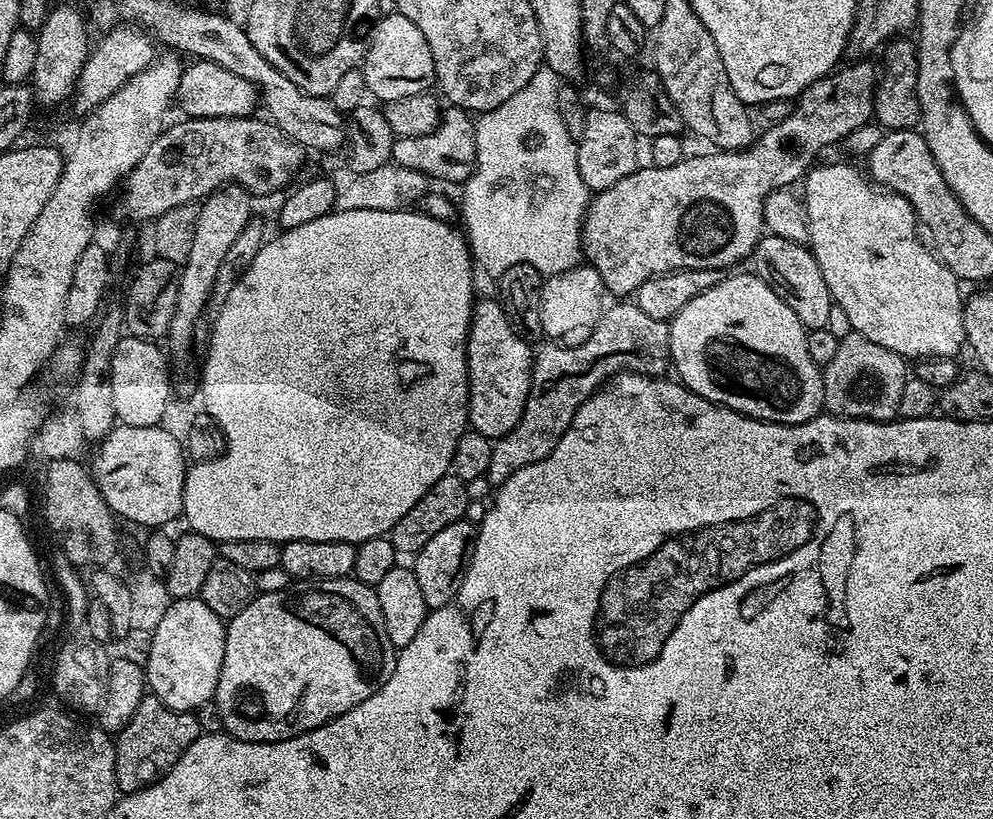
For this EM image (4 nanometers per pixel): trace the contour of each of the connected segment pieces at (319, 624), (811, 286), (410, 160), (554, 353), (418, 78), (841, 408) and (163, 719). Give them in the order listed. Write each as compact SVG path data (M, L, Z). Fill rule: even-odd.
M355 578L342 580L322 580L309 583L307 586L289 586L286 590L278 590L278 594L258 594L234 619L226 624L226 650L222 654L222 670L218 674L218 686L214 702L218 706L218 714L222 714L224 732L235 740L269 744L286 738L294 738L303 732L314 730L342 714L346 710L354 710L358 702L366 702L370 694L377 692L394 674L398 649L386 638L386 622L382 622L382 610L378 606L375 587L364 584Z
M764 234L756 243L755 260L755 275L762 277L774 294L778 294L778 298L782 298L782 302L786 302L786 306L798 314L798 322L802 322L805 328L827 328L833 323L834 301L826 286L826 278L822 278L822 270L818 270L811 247Z
M455 106L445 107L439 126L430 134L422 134L418 138L393 139L392 160L401 168L418 170L433 181L457 180L457 182L463 182L472 175L472 169L476 167L475 123L464 109Z
M612 302L605 307L604 313L594 326L586 342L573 348L564 347L560 343L545 343L541 352L535 353L532 361L532 385L528 401L524 407L522 418L514 430L510 430L505 436L500 437L492 445L490 464L487 472L489 485L499 486L507 482L520 468L530 466L542 458L549 456L558 446L562 434L572 425L574 414L591 398L601 387L607 385L613 376L619 376L621 372L637 372L643 376L657 378L665 375L664 371L670 368L670 334L668 333L669 321L650 318L635 302Z
M397 11L391 12L389 16L380 16L373 24L362 71L369 93L373 97L376 95L380 102L410 98L410 94L427 92L436 83L434 58L430 54L430 46L426 46L426 38L422 38L422 30L418 30L410 18Z
M849 331L840 336L838 350L829 364L823 365L825 413L842 416L849 420L883 420L899 417L899 402L903 384L910 372L904 369L905 357L899 356L878 342L870 342L861 332Z
M144 695L130 722L126 722L126 726L114 736L117 789L127 794L158 782L200 735L200 723L195 712L175 712L167 708L157 696Z

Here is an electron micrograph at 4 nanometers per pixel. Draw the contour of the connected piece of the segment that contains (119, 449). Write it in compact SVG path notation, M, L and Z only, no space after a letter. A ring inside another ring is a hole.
M117 426L112 429L112 433L107 436L106 439L99 441L98 447L100 448L96 452L96 461L90 464L91 471L96 478L96 485L98 490L102 494L102 498L106 502L106 506L115 514L121 521L129 520L132 524L145 524L148 530L156 530L161 526L168 526L171 520L180 520L184 511L184 474L186 471L186 448L180 440L172 432L167 432L164 426L157 426L155 428L143 428L142 426Z

